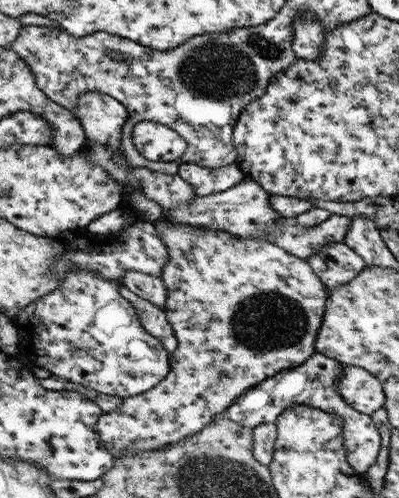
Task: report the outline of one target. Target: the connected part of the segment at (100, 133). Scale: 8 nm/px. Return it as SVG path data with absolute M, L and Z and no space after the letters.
M84 93L76 101L75 116L83 123L87 140L110 146L113 160L125 171L132 171L136 166L129 166L120 153L123 124L128 120L128 109L118 100L100 93Z

